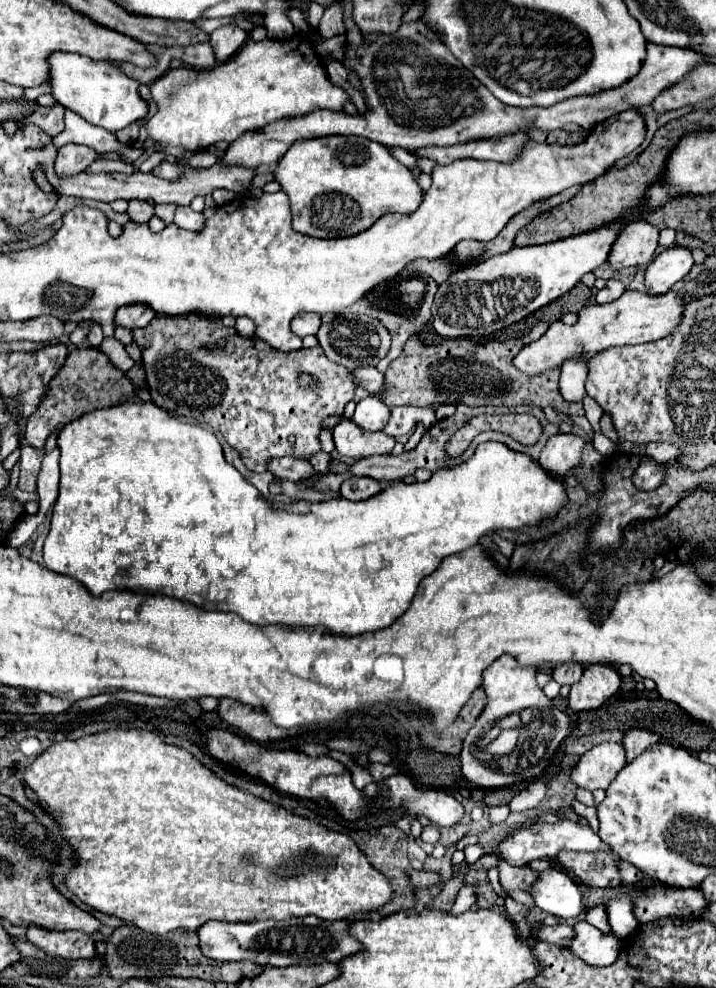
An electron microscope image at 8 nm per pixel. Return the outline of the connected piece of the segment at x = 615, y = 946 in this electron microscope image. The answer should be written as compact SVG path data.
M579 921L575 925L575 939L571 943L571 951L583 959L587 965L611 965L619 957L619 949L623 949L623 941L613 935L603 935L587 921Z

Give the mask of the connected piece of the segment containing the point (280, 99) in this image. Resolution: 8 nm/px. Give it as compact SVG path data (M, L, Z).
M305 39L247 41L237 55L213 71L169 69L151 83L157 113L147 121L149 137L157 139L157 151L183 157L183 151L201 151L217 141L235 141L247 131L271 121L305 115L313 109L343 111L347 93L331 85L325 67L313 55Z

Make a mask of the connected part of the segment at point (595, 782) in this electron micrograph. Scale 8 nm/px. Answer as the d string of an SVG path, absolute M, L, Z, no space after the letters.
M599 743L581 755L571 779L589 791L607 789L625 765L625 749L621 743Z

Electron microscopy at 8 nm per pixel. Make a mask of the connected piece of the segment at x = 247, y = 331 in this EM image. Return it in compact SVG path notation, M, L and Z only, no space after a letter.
M239 317L237 319L237 323L235 323L235 329L237 329L237 333L239 335L243 335L243 337L253 337L255 335L255 323L247 317Z

